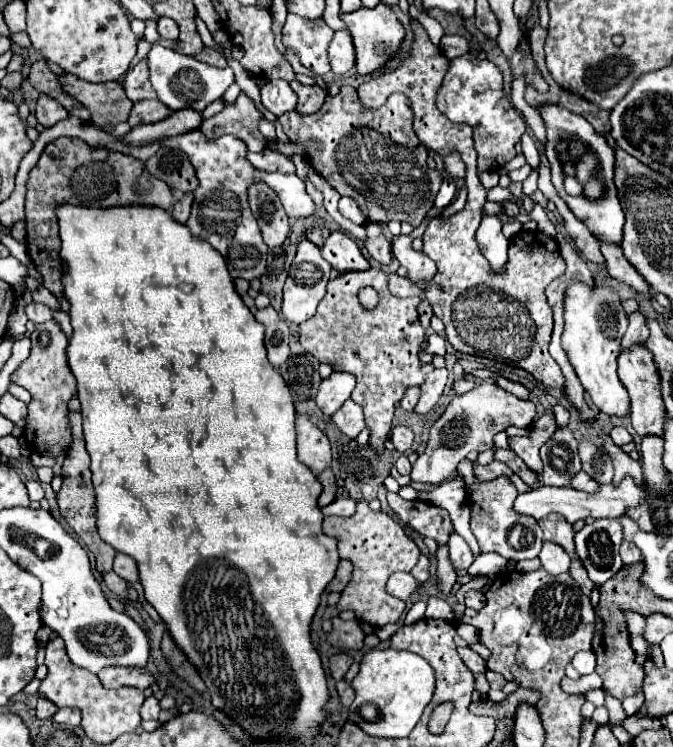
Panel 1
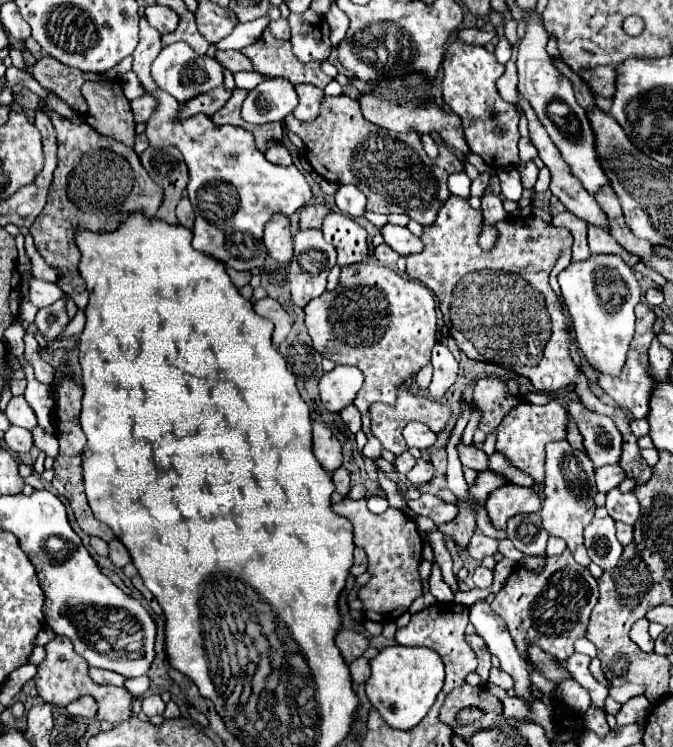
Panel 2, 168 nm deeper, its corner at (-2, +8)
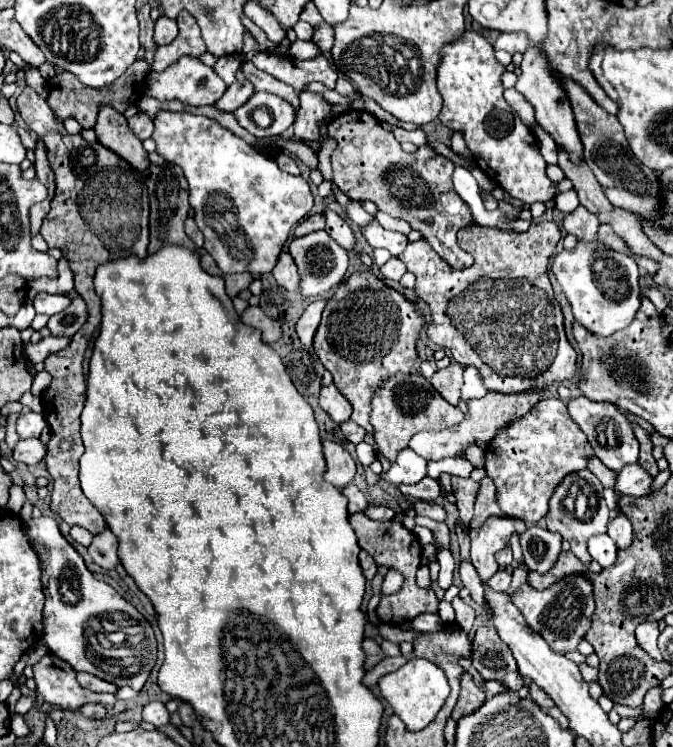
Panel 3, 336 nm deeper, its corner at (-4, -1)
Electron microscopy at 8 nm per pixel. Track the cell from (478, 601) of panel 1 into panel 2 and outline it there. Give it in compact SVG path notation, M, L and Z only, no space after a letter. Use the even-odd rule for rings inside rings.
M480 566L480 568L476 568L472 580L474 580L474 584L478 588L490 588L492 586L492 580L494 580L494 572L488 570L488 568L484 568L484 566Z

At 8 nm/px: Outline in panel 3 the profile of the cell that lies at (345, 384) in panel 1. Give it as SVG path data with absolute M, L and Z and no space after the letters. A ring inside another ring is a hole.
M328 385L328 387L322 387L320 391L320 407L332 417L332 421L336 423L344 423L350 419L352 415L352 407L350 407L350 401L338 391L338 387L334 385Z

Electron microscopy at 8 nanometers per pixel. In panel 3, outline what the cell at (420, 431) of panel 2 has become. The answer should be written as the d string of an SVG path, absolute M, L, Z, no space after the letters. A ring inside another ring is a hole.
M536 391L524 393L524 395L504 395L504 393L488 393L484 399L472 399L468 403L468 415L464 417L464 421L460 425L456 425L454 429L444 429L444 431L424 431L424 433L416 433L408 447L418 453L424 459L444 459L444 457L454 457L456 453L464 451L470 443L474 445L484 445L490 443L490 439L496 435L496 429L508 425L510 421L522 417L526 411L530 411L530 407L534 407L534 403L540 401L540 395Z

